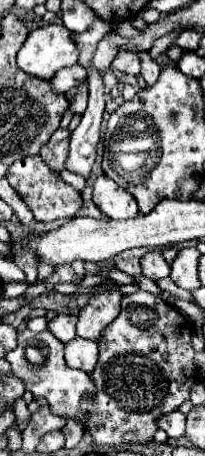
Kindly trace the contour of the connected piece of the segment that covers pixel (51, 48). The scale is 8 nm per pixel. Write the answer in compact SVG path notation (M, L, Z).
M57 23L33 29L17 53L17 65L25 73L45 81L49 81L59 69L75 63L77 47L69 39L69 29Z

